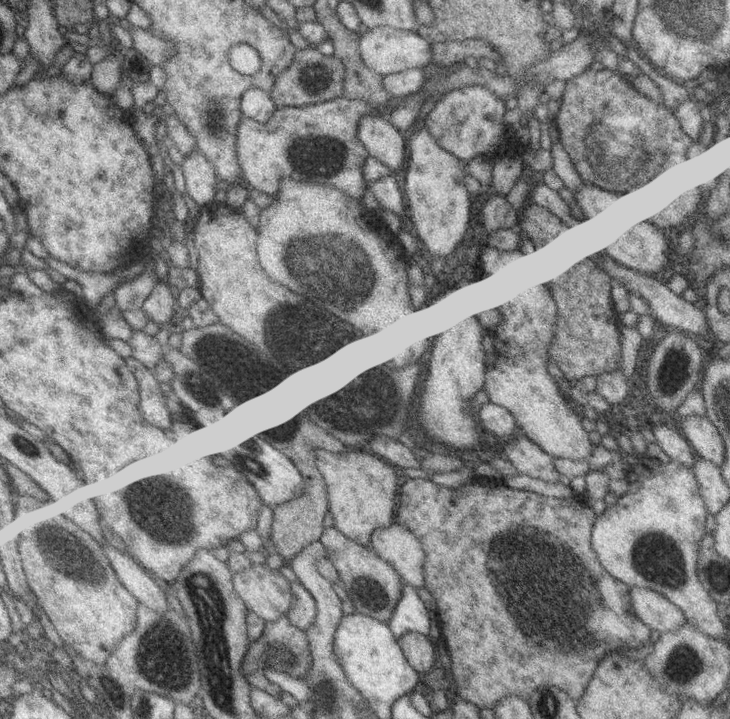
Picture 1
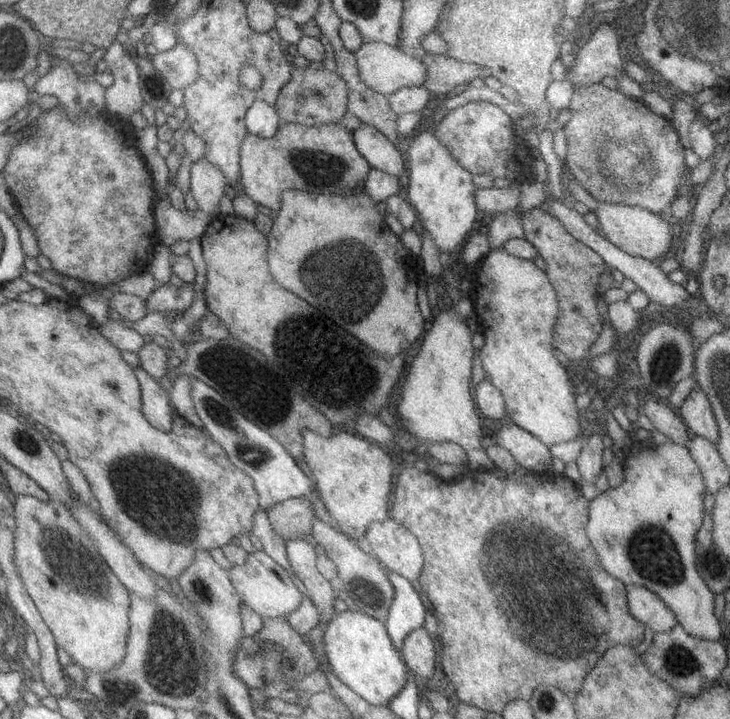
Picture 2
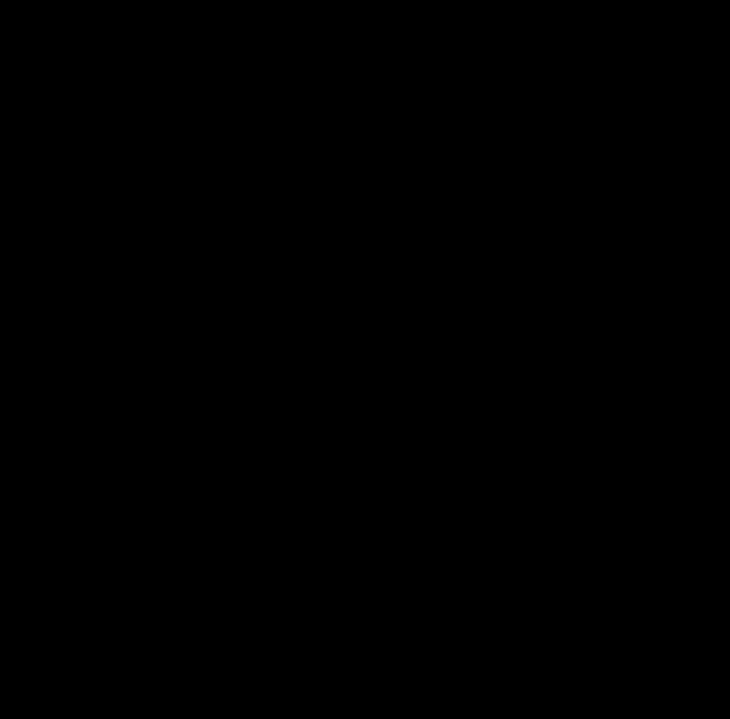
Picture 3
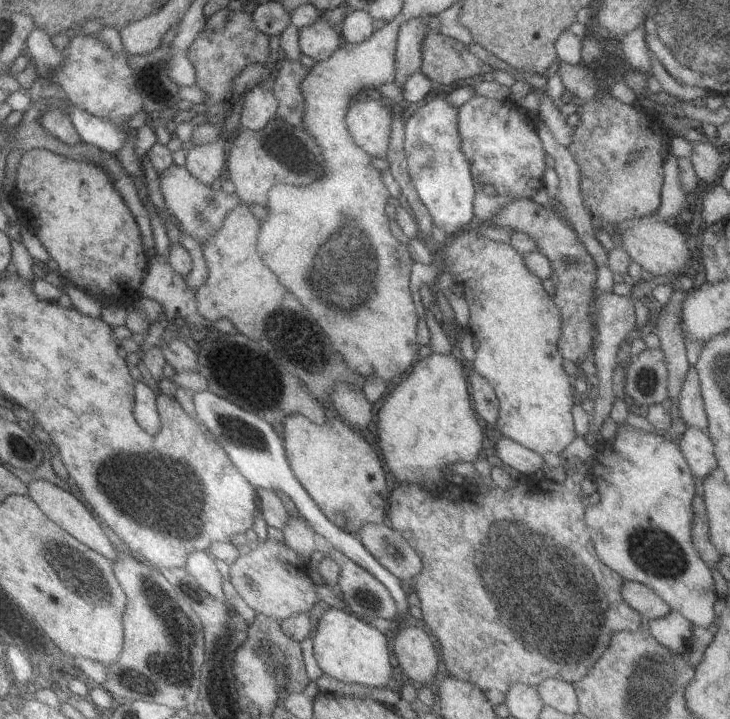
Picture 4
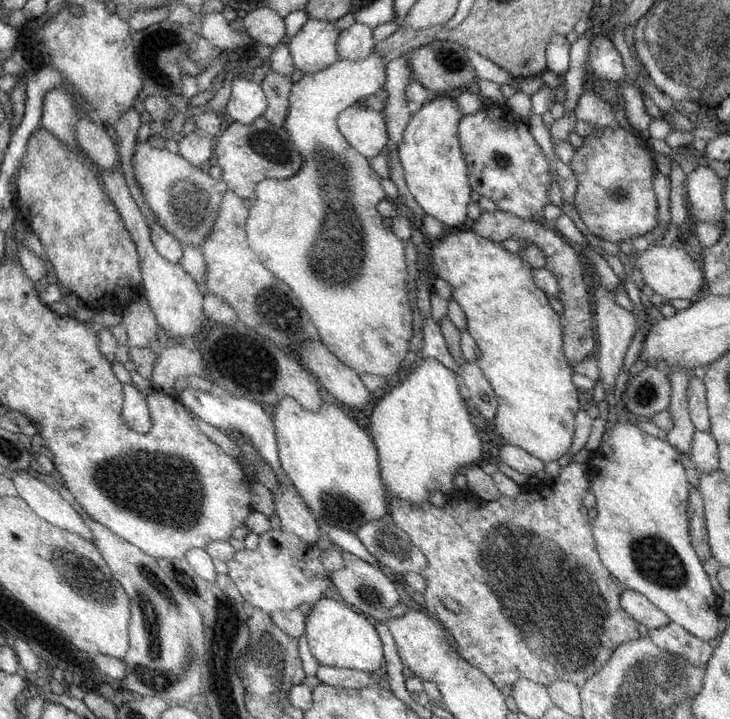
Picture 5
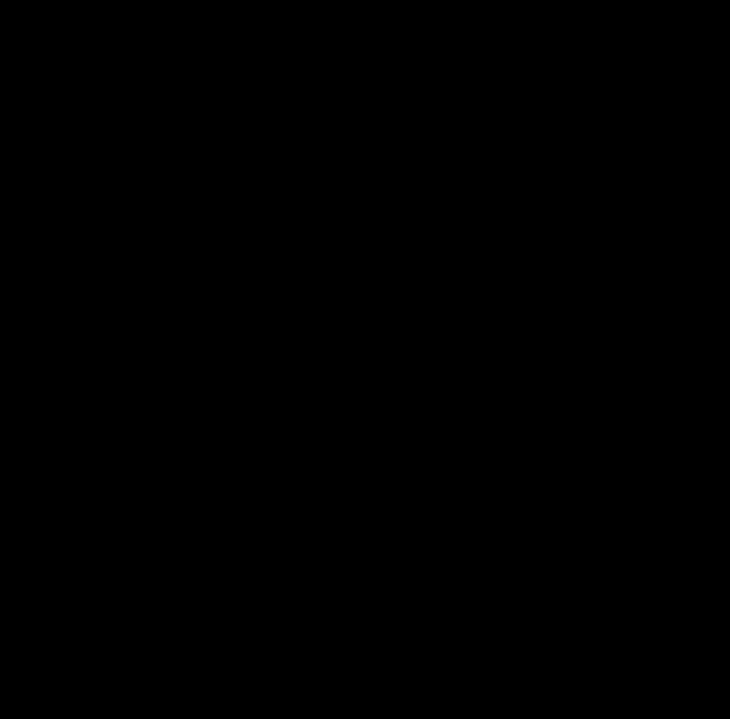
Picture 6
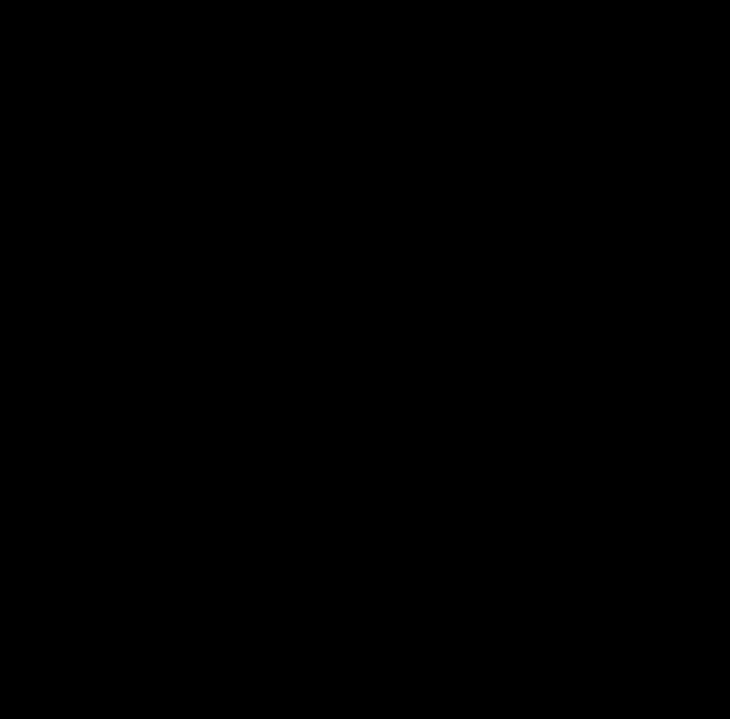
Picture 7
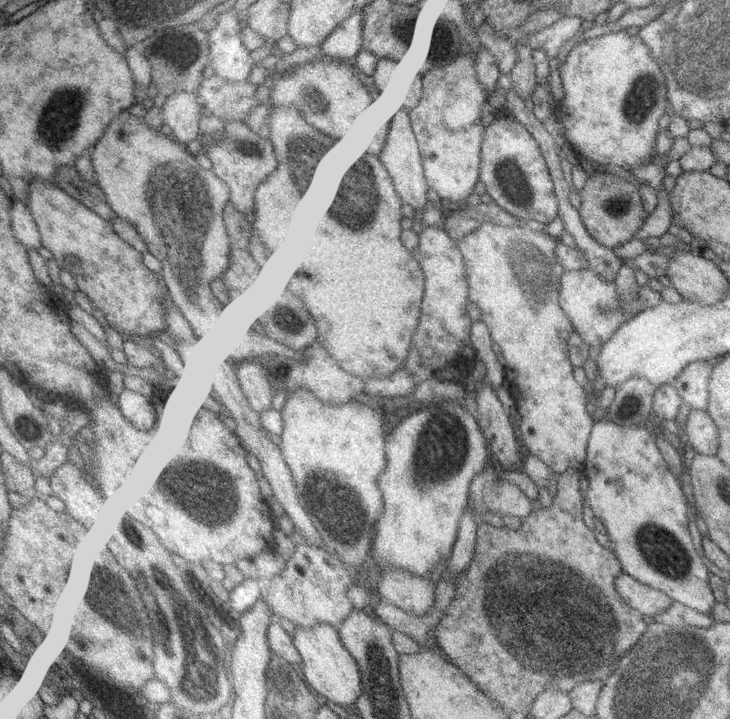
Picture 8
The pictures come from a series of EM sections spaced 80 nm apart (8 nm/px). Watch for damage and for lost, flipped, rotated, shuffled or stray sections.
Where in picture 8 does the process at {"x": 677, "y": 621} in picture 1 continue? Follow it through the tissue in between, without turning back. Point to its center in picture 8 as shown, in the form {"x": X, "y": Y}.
{"x": 644, "y": 600}

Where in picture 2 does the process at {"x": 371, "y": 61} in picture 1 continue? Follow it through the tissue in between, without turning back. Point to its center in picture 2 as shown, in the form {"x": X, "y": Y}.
{"x": 384, "y": 68}

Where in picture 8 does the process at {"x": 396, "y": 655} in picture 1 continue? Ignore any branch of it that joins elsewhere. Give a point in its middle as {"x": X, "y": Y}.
{"x": 331, "y": 672}

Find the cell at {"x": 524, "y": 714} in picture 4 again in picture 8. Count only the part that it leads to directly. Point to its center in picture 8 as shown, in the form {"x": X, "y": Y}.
{"x": 549, "y": 707}

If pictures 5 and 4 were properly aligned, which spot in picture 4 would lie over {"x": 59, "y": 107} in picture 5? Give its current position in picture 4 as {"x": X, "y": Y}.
{"x": 61, "y": 136}

